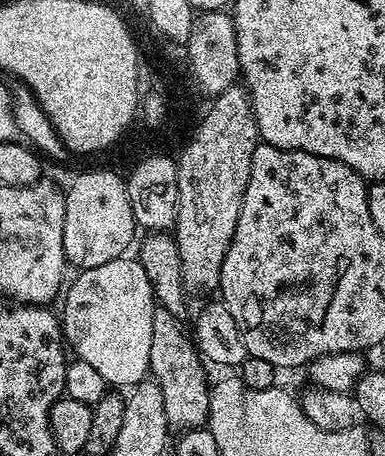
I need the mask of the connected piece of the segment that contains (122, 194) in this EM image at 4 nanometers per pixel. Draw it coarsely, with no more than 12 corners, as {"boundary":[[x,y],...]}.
{"boundary":[[124,176],[66,188],[65,257],[79,271],[124,258],[137,224]]}

